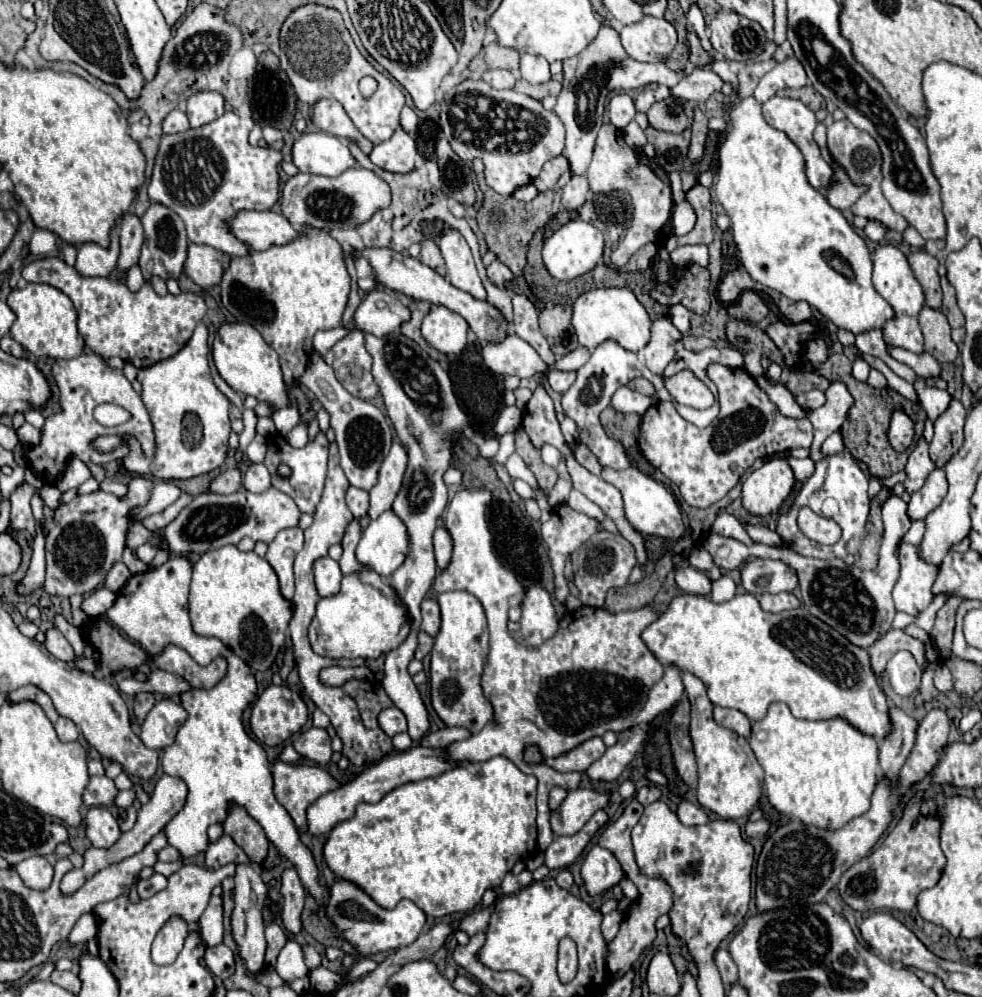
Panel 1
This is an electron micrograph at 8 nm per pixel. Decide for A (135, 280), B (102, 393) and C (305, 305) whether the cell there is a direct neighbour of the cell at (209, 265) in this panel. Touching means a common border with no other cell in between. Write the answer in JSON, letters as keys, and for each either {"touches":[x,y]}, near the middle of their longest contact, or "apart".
{"A":"apart","B":"apart","C":{"touches":[225,269]}}

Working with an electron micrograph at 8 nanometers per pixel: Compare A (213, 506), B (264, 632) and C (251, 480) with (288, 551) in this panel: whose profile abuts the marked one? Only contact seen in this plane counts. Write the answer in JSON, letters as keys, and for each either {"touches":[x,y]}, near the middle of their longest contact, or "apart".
{"A":{"touches":[280,531]},"B":{"touches":[277,579]},"C":"apart"}

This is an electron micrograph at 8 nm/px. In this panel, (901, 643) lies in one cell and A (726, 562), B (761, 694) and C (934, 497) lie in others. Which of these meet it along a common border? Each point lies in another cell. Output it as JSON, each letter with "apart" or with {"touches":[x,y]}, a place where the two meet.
{"A":{"touches":[880,636]},"B":{"touches":[872,668]},"C":"apart"}

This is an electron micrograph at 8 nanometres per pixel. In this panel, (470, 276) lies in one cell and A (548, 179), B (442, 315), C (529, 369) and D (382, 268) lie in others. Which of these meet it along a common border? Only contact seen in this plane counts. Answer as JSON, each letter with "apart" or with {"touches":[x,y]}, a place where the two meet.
{"A":"apart","B":"apart","C":"apart","D":{"touches":[464,291]}}

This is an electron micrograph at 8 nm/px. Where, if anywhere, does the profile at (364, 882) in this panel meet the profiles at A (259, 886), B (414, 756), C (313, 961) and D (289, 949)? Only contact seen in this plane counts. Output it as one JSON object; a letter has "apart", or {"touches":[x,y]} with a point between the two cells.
{"A":"apart","B":{"touches":[387,793]},"C":"apart","D":"apart"}

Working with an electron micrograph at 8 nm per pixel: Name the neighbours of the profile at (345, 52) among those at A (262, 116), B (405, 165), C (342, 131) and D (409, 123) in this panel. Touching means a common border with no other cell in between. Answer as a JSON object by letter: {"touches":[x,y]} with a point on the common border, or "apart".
{"A":{"touches":[288,78]},"B":{"touches":[387,139]},"C":{"touches":[348,117]},"D":{"touches":[399,115]}}

